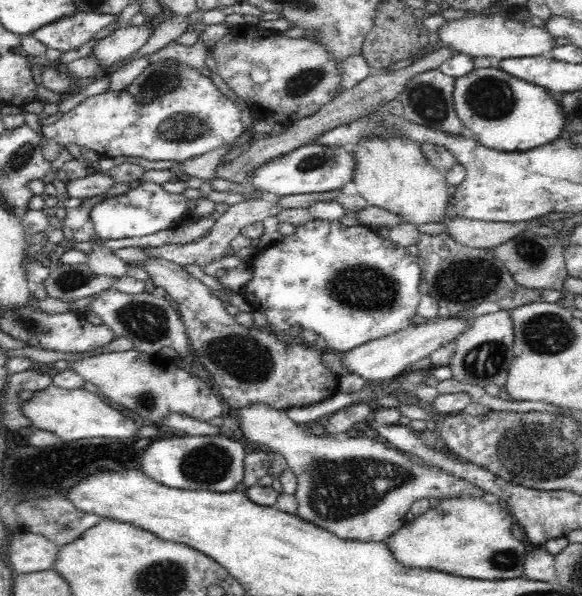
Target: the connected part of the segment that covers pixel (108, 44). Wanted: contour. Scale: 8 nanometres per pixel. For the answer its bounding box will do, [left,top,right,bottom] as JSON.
[87,22,151,71]

